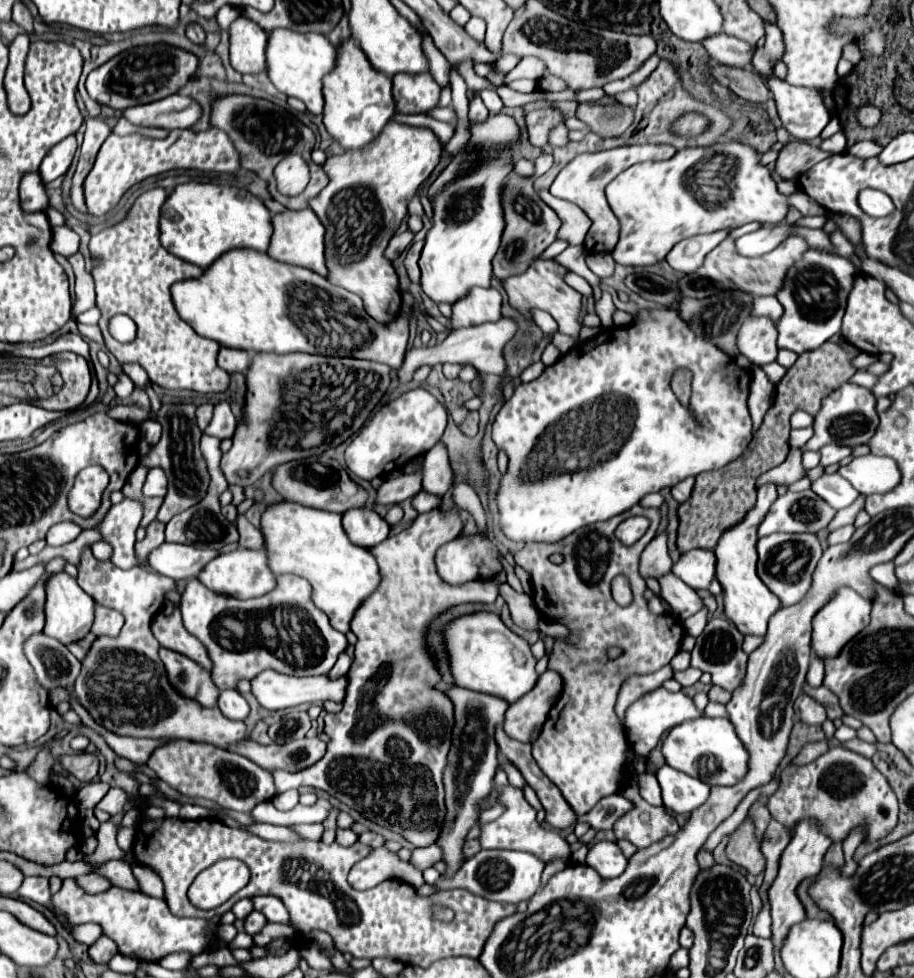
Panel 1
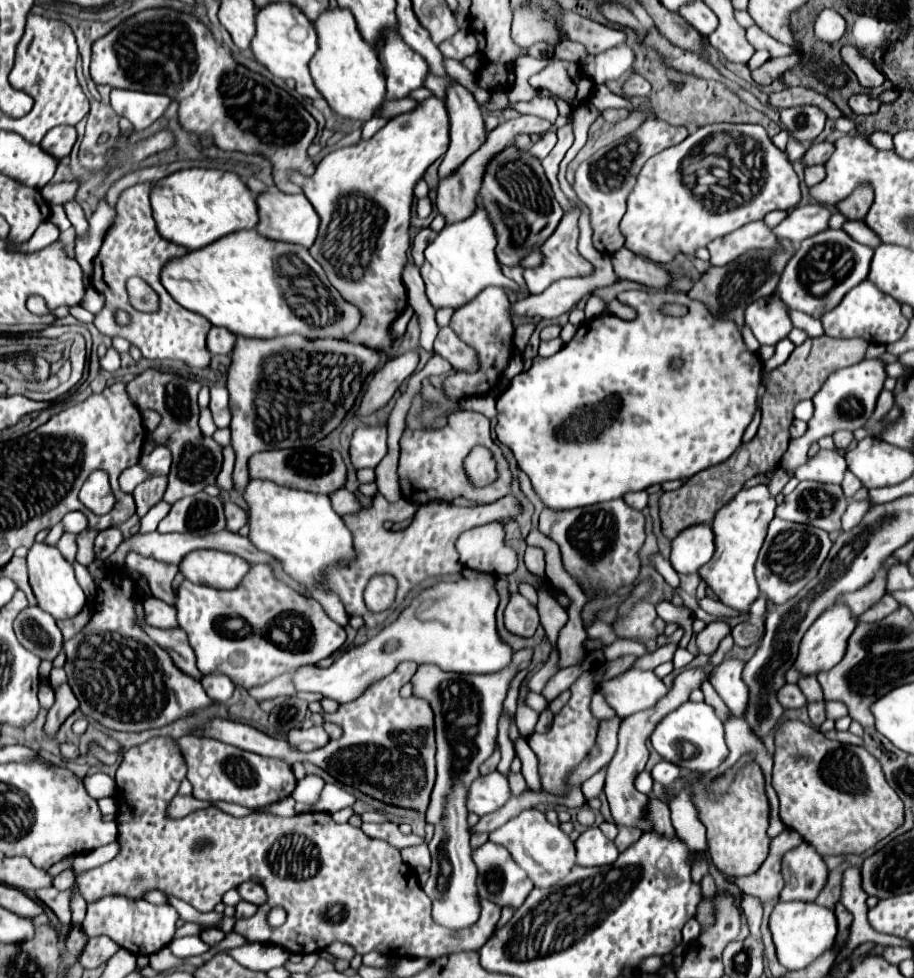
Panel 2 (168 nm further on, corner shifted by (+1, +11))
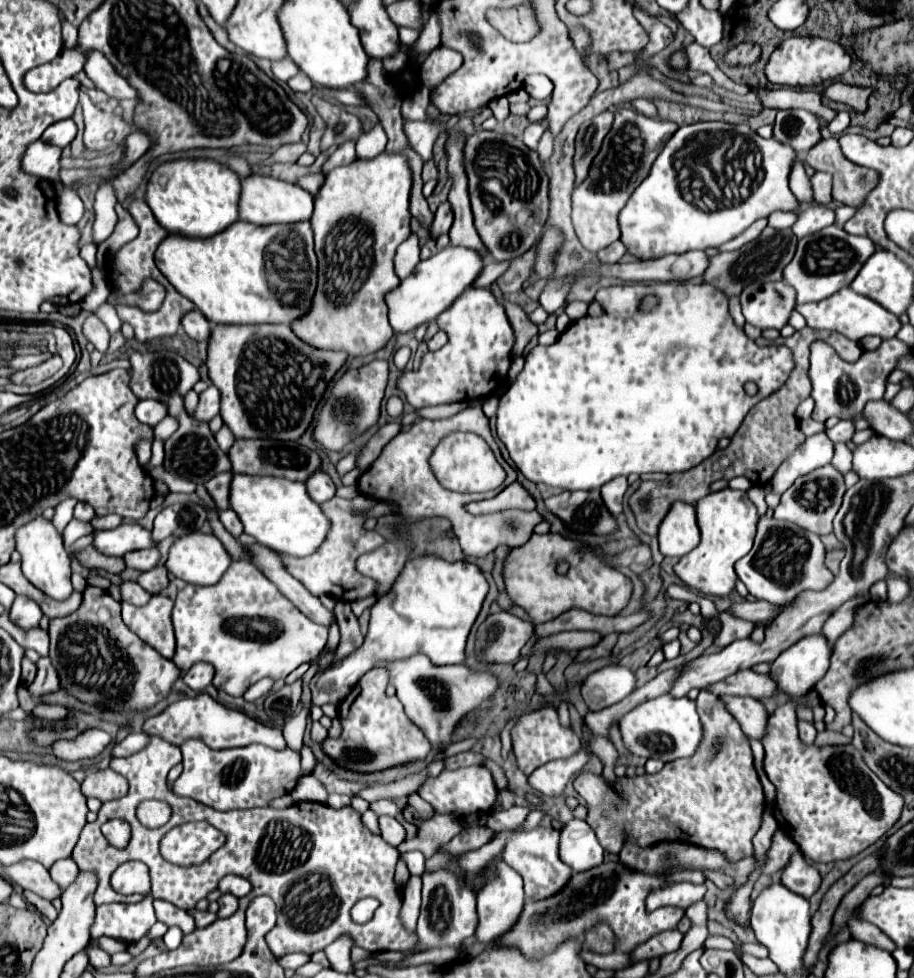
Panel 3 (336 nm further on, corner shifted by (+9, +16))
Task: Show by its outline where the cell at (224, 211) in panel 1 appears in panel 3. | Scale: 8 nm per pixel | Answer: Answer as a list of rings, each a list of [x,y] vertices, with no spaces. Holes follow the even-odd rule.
[[[181,158],[161,164],[147,182],[145,202],[155,214],[157,222],[171,234],[183,234],[193,238],[207,238],[229,224],[233,224],[237,214],[237,202],[241,192],[239,176],[223,164],[209,158]]]

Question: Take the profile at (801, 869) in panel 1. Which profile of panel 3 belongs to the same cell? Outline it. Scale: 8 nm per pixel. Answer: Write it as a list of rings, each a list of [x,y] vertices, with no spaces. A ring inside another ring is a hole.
[[[797,852],[789,860],[789,864],[785,866],[781,882],[789,890],[793,890],[795,894],[799,894],[803,898],[811,898],[819,890],[821,876],[819,876],[817,868],[811,866],[809,862],[805,862],[805,858],[801,856],[801,852]]]

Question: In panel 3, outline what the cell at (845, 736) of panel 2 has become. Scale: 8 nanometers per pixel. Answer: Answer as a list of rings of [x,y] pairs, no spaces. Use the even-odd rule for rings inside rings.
[[[823,730],[817,734],[817,740],[815,744],[817,746],[839,746],[839,744],[849,744],[851,738],[843,736],[841,732],[829,732],[829,730]]]

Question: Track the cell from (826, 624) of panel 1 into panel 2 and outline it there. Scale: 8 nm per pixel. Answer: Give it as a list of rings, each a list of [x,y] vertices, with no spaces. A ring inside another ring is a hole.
[[[835,603],[827,607],[805,633],[801,647],[799,647],[797,661],[795,661],[795,669],[799,669],[801,675],[815,675],[823,669],[831,669],[833,665],[837,665],[841,657],[845,655],[847,637],[853,633],[855,627],[857,627],[857,617],[851,613],[849,607],[845,607],[843,603]]]

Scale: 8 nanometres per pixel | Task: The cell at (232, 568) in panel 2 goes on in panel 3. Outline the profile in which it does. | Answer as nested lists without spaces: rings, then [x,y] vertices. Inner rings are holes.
[[[195,532],[177,538],[169,548],[167,570],[189,584],[215,584],[231,564],[231,556],[213,534]]]

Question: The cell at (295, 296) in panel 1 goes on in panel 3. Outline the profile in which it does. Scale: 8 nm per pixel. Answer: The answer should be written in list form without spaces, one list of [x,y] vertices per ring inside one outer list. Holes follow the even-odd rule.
[[[237,220],[233,228],[209,240],[185,240],[185,236],[169,234],[157,248],[157,268],[189,298],[207,320],[215,324],[291,324],[311,308],[311,298],[317,286],[317,256],[313,250],[313,230],[309,220],[301,224],[257,226]]]

